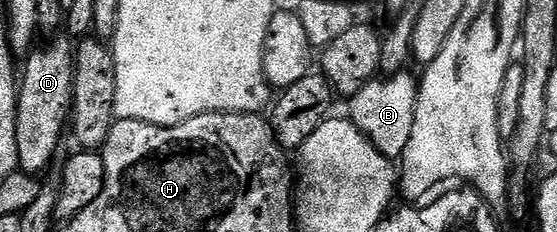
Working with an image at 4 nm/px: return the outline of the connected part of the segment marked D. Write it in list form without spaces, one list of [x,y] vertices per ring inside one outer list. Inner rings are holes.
[[[58,38],[47,46],[39,45],[31,49],[24,58],[26,67],[23,70],[21,67],[20,70],[16,148],[18,167],[25,174],[39,175],[53,160],[62,132],[71,121],[71,109],[74,105],[75,47],[71,39],[66,38]]]

